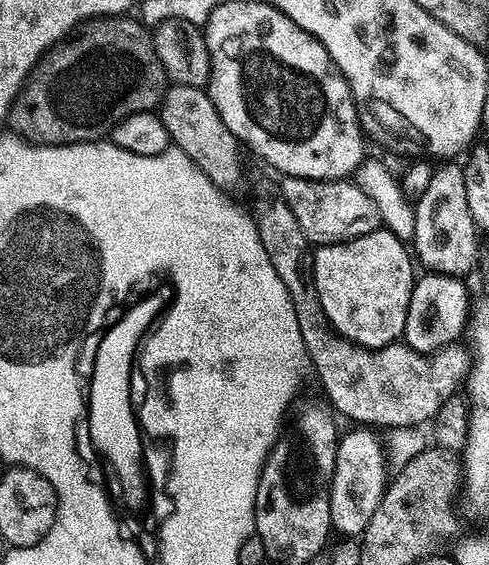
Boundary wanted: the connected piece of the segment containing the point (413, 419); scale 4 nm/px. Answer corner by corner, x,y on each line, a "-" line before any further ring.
257,182
253,186
257,197
255,221
259,240
267,252
267,260
279,272
287,296
295,308
295,320
299,320
299,333
303,335
303,344
309,357
309,366
317,373
325,394
329,397
328,405
338,415
350,418
353,424
365,428
385,426
416,426
418,428
432,423
433,418
447,404
447,400
466,385
471,354
464,345
452,344
442,347
432,354
421,354
400,341
392,342
383,348
367,348
347,340
333,329
319,304
319,292
313,283
313,272
307,251
311,243
309,237
299,228
295,212
287,208
280,189
269,182

